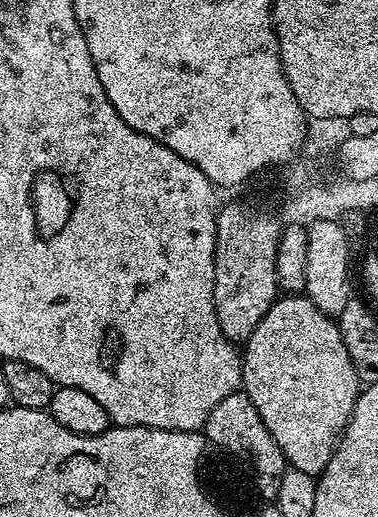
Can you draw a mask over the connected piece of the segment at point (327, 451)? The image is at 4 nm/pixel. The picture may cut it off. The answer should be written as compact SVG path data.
M307 296L277 297L272 307L266 312L266 316L262 316L258 328L254 328L254 332L249 336L248 341L243 343L240 381L242 383L243 394L248 397L250 404L254 404L254 408L258 408L258 416L262 416L262 424L266 424L270 436L274 436L274 444L278 444L278 448L282 448L282 456L284 457L285 463L291 469L297 470L298 472L306 472L313 476L321 474L326 468L326 464L330 462L330 456L336 450L336 443L339 442L341 434L348 427L350 416L354 412L354 404L358 400L362 389L358 372L350 360L350 352L346 352L346 344L342 340L342 332L340 331L337 319L323 314Z

